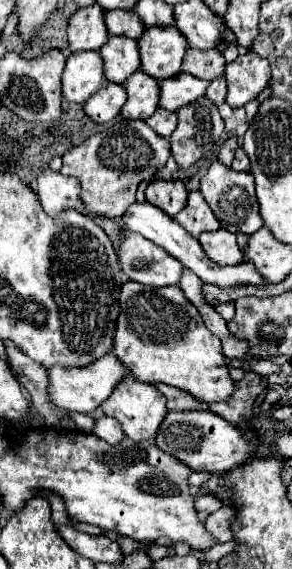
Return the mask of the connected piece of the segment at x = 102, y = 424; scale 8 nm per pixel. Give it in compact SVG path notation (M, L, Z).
M101 416L95 420L93 424L93 430L91 430L97 438L103 438L105 442L111 442L111 444L119 444L121 438L125 436L119 422L115 418L109 418L109 416Z

